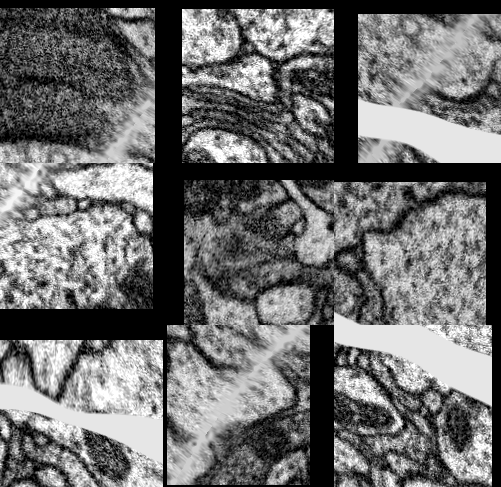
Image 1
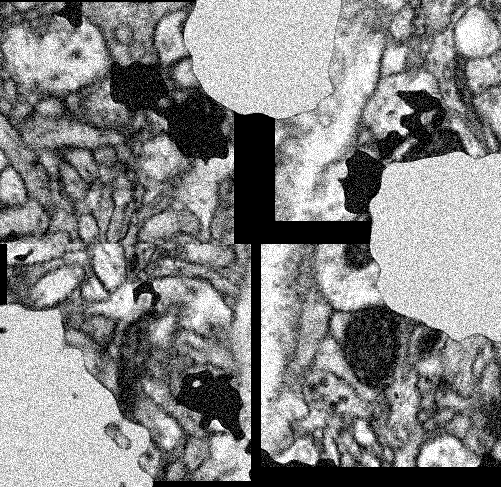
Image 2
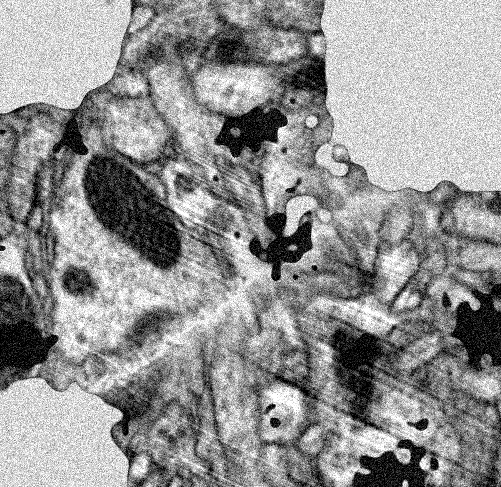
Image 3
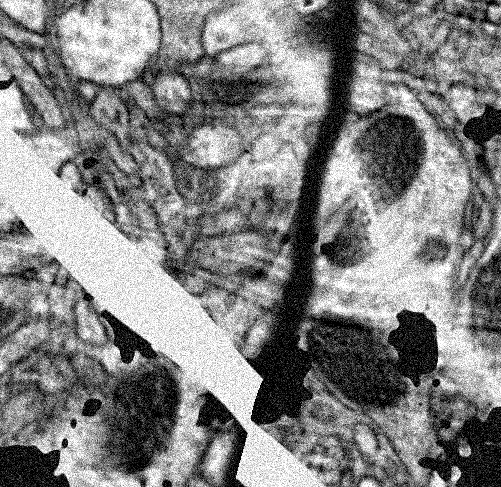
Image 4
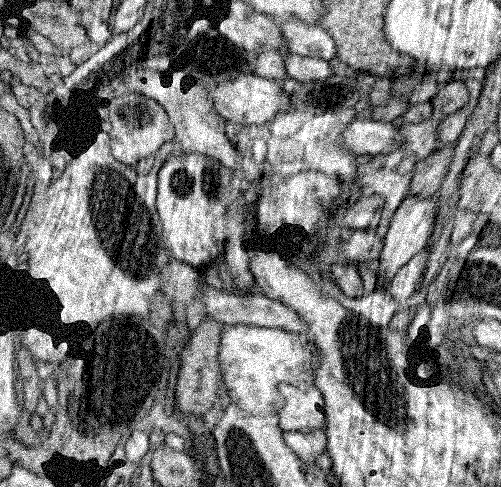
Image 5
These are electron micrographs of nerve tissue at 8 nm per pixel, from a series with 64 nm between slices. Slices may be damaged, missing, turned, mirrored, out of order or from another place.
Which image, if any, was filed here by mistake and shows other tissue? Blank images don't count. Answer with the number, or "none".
1

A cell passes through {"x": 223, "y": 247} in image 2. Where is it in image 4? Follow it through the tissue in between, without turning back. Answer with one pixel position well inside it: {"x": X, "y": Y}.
{"x": 226, "y": 255}

